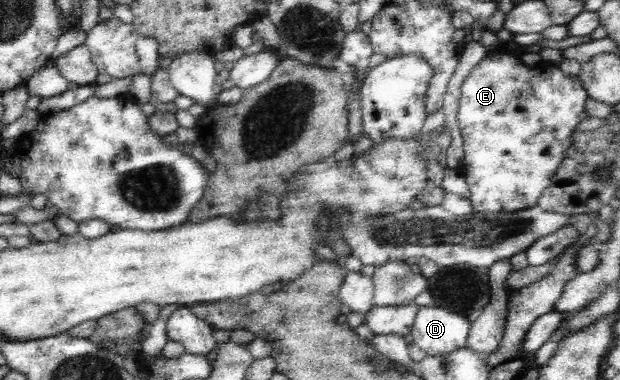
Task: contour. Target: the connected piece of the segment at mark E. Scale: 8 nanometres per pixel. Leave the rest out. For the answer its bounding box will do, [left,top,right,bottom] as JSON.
[457,52,588,213]

